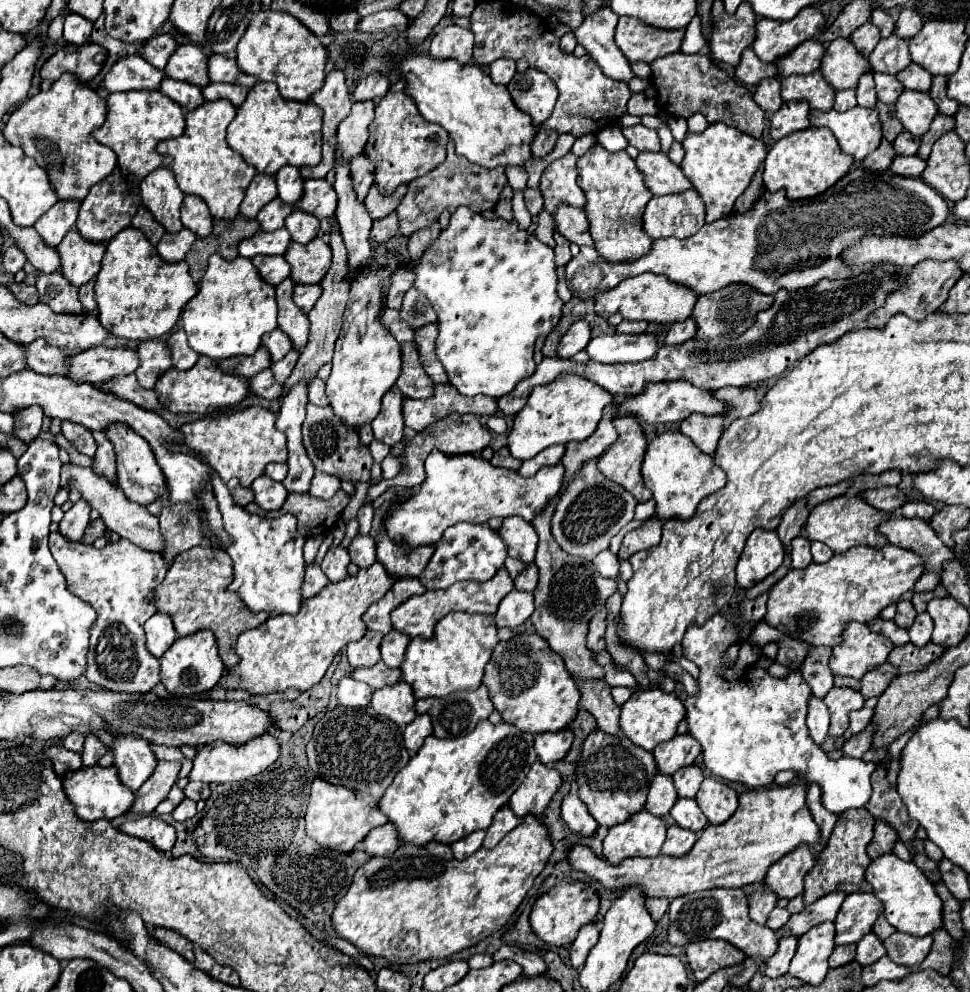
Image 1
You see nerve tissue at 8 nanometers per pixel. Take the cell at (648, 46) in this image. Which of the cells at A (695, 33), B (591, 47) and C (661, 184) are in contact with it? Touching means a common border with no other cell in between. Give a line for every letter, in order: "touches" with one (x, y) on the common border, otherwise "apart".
A: touches (682, 39)
B: touches (616, 45)
C: apart

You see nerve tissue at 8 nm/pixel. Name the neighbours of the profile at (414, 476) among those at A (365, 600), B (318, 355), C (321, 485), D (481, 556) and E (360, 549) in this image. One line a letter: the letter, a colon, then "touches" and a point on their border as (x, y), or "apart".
A: apart
B: apart
C: apart
D: apart
E: apart

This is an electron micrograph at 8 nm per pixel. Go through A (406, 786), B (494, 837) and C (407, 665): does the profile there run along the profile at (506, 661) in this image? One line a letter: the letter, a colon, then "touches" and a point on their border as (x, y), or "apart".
A: touches (524, 731)
B: apart
C: touches (487, 662)

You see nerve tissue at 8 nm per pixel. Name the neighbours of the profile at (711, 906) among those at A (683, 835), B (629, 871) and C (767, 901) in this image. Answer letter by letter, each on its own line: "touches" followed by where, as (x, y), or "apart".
A: apart
B: touches (707, 889)
C: touches (749, 914)

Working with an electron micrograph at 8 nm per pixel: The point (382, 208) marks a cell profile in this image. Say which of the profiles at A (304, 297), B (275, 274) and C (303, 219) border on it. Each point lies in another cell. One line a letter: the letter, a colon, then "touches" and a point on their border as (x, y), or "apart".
A: apart
B: apart
C: apart

